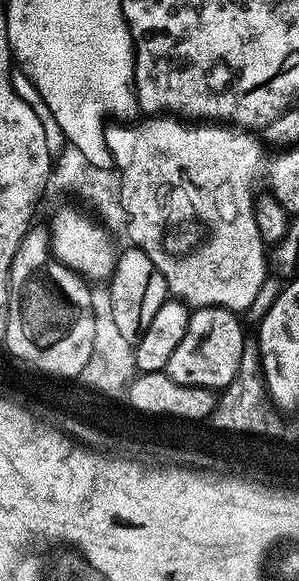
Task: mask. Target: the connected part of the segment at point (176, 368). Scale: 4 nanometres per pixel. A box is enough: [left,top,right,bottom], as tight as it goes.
[167,307,247,389]

